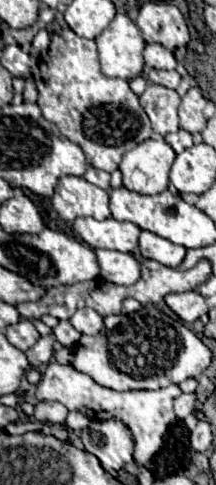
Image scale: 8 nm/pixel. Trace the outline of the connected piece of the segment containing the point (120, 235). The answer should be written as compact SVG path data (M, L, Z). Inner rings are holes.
M78 217L72 229L92 249L114 249L122 253L134 253L138 249L140 227L136 227L134 223L122 223L112 217L104 221L96 221L92 217Z

